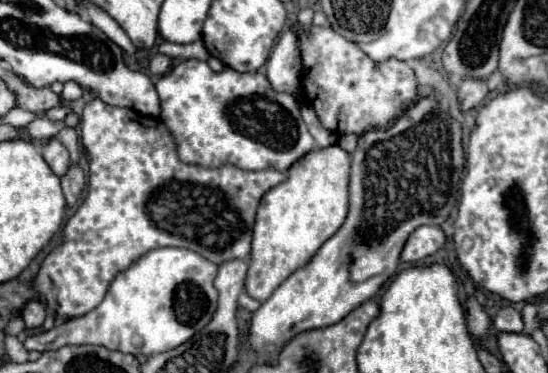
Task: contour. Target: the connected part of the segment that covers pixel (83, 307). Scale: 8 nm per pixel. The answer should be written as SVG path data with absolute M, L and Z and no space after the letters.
M93 97L83 109L81 143L89 153L89 191L79 209L67 221L61 245L47 255L39 277L35 279L35 291L45 295L47 305L61 319L81 317L95 309L103 301L111 281L147 251L157 247L171 245L193 249L217 265L229 259L247 259L257 205L271 187L287 179L285 173L275 169L243 171L235 165L207 169L201 165L181 163L175 139L161 119L141 115L135 109L107 105L99 97Z

